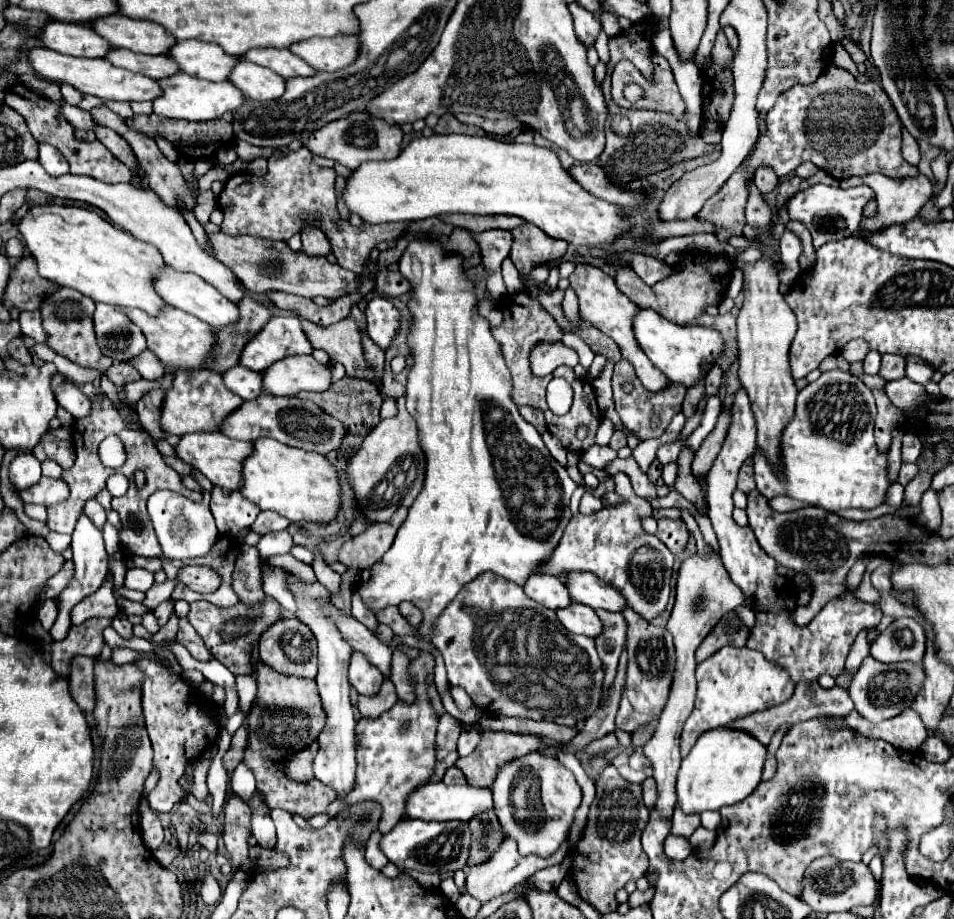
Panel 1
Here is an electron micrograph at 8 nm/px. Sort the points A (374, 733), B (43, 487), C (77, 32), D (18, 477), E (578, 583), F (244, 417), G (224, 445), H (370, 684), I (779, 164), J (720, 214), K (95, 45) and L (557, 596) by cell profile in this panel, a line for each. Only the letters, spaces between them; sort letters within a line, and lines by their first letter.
A
B
C K
D
E
F
G
H
I J
L

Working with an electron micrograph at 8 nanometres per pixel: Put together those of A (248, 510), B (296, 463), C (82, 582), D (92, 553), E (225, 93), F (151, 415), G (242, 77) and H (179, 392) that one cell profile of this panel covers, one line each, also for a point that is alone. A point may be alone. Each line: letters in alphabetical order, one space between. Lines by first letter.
A
B
C D
E
F
G
H

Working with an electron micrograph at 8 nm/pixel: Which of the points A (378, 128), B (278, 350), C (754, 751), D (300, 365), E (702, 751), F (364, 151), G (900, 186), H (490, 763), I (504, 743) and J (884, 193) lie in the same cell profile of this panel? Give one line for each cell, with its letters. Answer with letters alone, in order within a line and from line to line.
A F
B
C E
D
G J
H I

